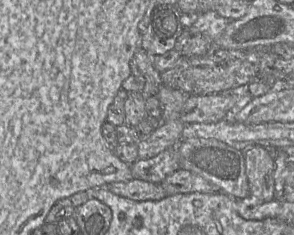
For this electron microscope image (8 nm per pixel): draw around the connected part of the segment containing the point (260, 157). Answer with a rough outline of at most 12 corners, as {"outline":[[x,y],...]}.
{"outline":[[244,151],[250,195],[275,199],[272,151]]}

